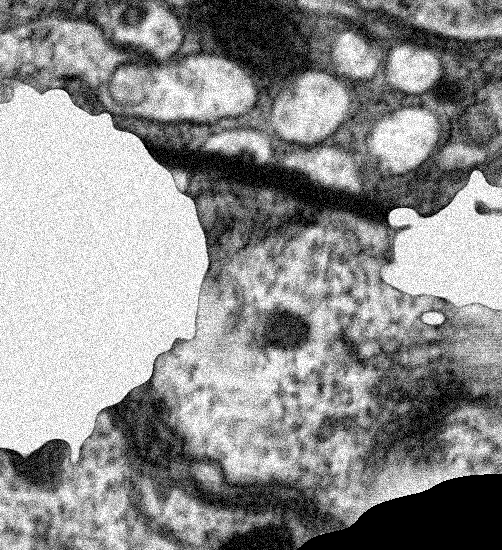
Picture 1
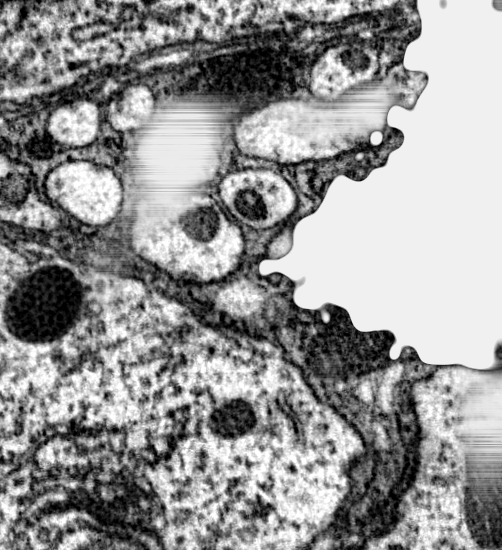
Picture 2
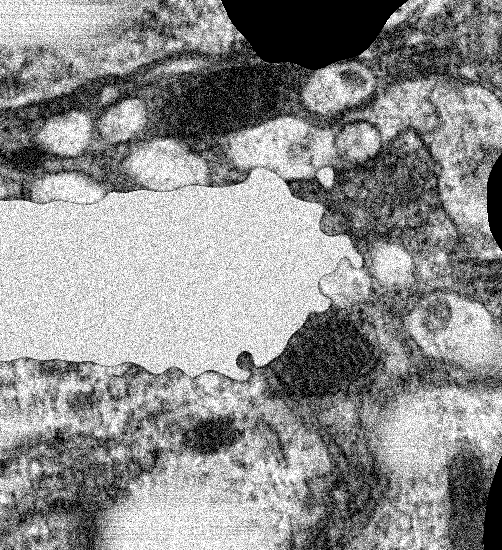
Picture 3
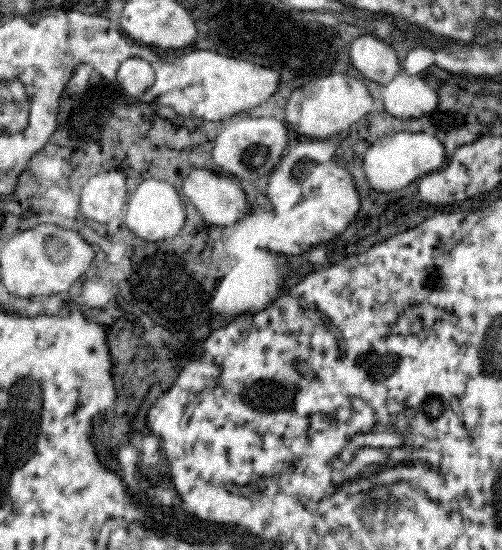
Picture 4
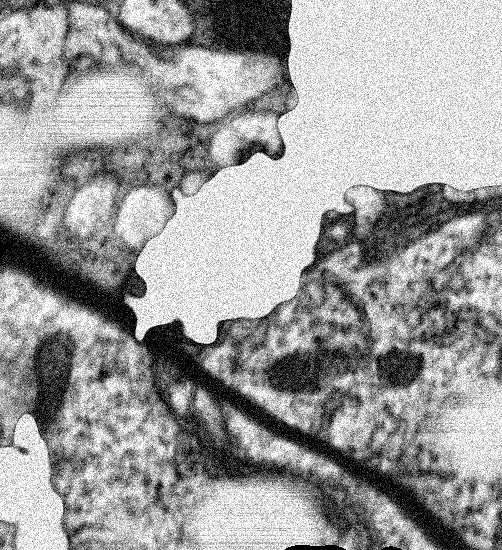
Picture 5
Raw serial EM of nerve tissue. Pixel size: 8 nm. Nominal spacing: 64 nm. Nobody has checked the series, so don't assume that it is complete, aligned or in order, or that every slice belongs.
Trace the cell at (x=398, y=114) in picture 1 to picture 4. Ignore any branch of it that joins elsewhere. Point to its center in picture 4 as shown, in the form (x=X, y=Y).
(x=394, y=161)

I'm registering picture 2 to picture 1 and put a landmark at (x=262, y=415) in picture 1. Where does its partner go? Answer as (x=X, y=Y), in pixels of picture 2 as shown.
(x=266, y=496)

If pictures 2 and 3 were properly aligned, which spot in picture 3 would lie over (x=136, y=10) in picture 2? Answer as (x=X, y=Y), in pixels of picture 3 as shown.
(x=137, y=22)

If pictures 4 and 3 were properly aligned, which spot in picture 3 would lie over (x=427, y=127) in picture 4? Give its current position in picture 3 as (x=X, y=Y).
(x=40, y=167)

